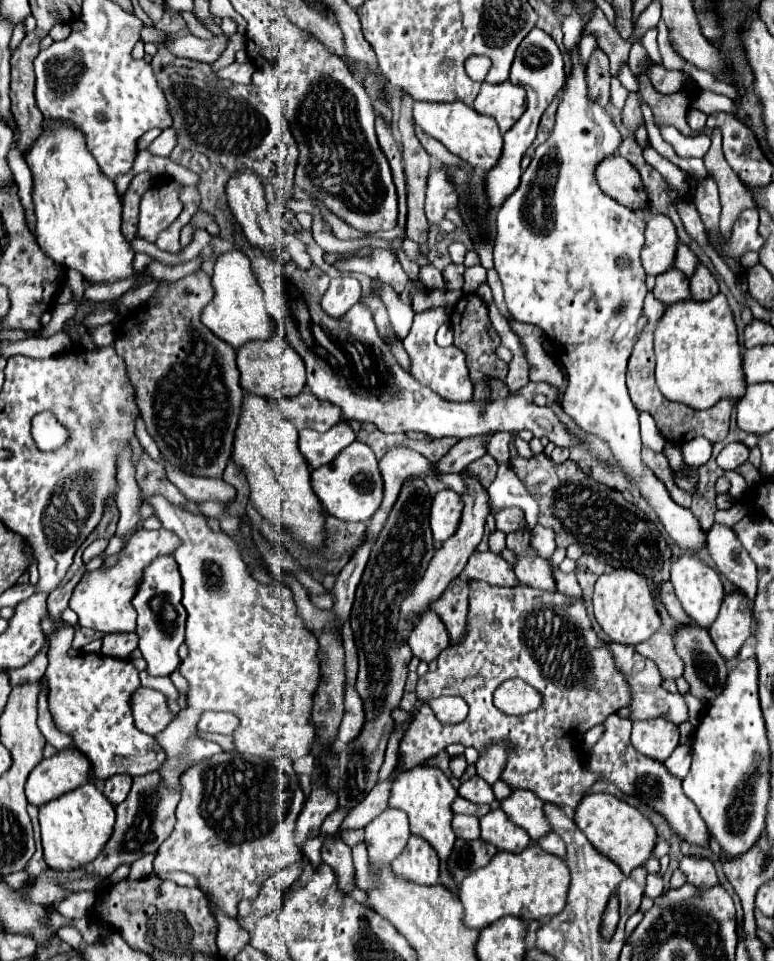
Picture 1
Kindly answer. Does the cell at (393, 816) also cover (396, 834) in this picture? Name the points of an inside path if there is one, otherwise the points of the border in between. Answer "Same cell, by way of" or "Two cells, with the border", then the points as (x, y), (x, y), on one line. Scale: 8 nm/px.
Same cell, by way of (395, 825)

